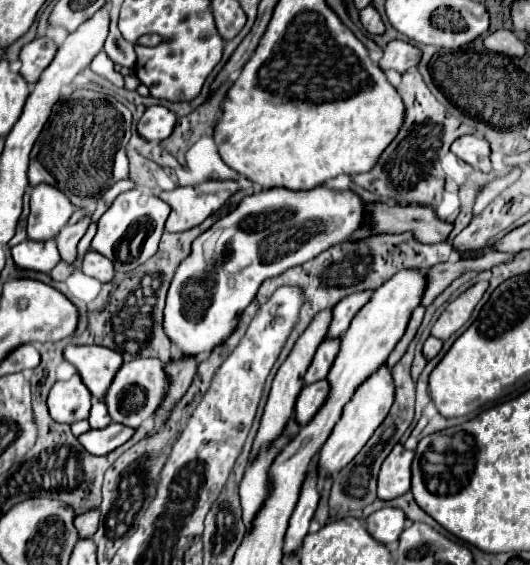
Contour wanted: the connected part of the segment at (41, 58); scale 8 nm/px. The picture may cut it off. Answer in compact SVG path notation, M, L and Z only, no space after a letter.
M35 38L33 42L25 44L19 54L19 60L21 60L19 74L27 82L37 82L45 66L49 66L51 60L55 58L55 52L57 52L55 42L47 38Z

